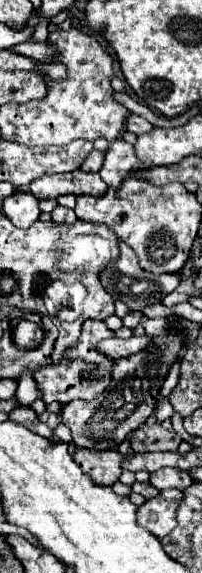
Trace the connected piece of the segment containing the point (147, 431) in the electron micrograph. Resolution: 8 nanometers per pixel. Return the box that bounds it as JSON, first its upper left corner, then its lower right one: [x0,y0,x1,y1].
[129,424,181,452]

